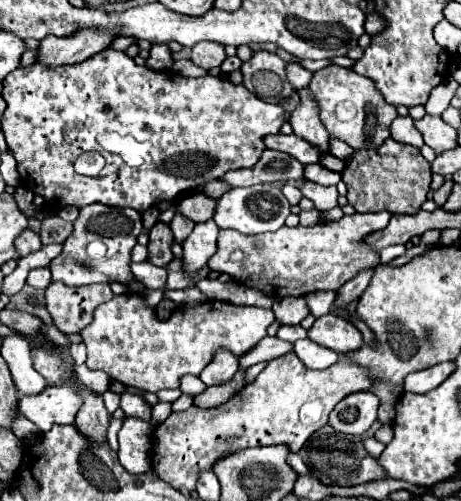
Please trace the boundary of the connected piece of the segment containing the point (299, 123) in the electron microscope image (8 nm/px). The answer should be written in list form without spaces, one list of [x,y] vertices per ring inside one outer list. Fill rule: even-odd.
[[[307,88],[299,90],[301,92],[301,104],[299,108],[291,114],[289,124],[293,126],[293,132],[307,140],[309,144],[315,144],[319,148],[319,154],[325,156],[329,154],[329,134],[325,130],[325,126],[319,120],[319,114],[315,112],[317,106],[311,100],[311,92]]]

